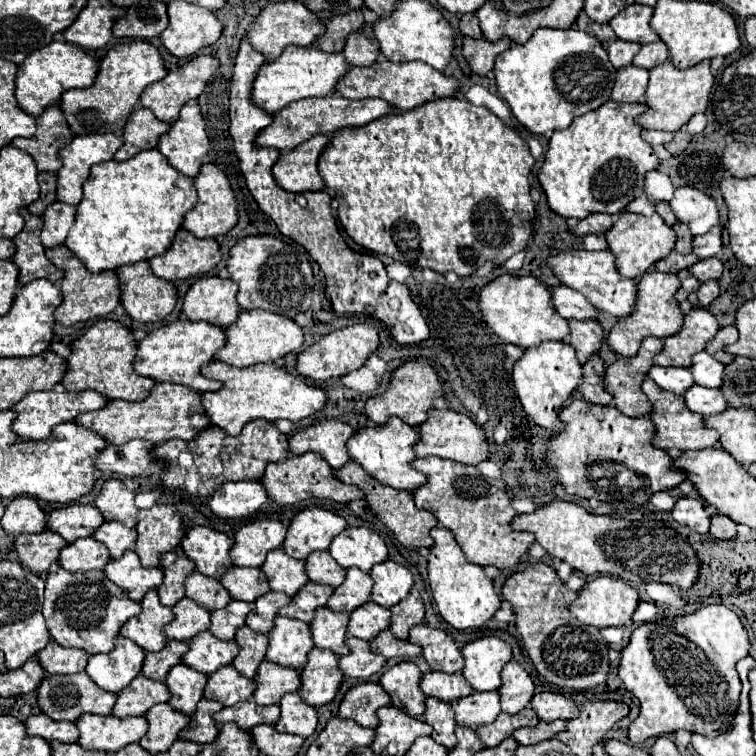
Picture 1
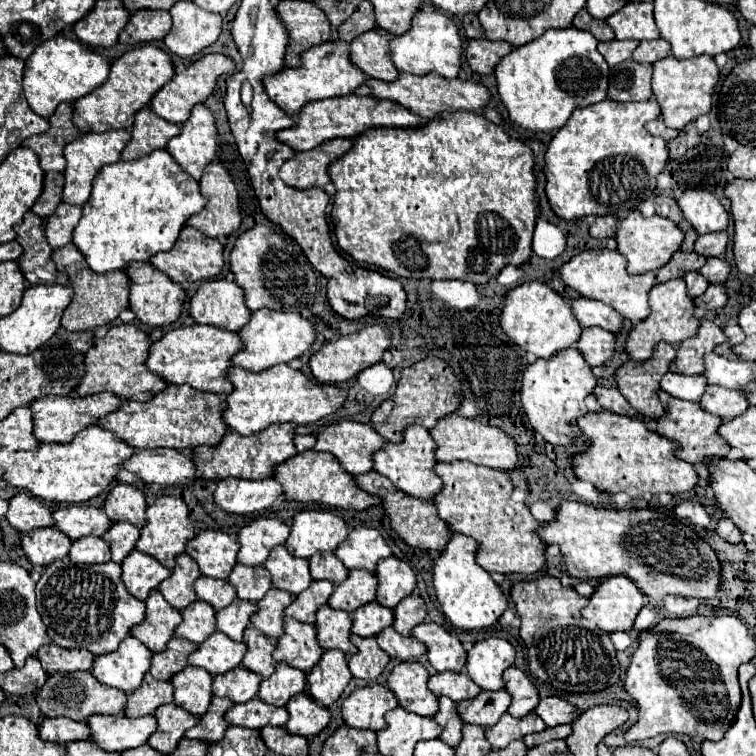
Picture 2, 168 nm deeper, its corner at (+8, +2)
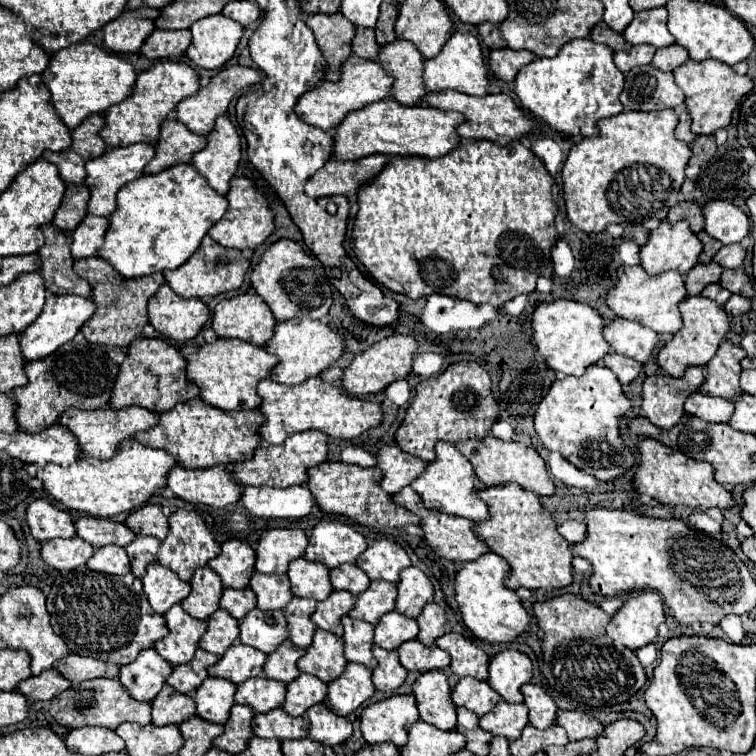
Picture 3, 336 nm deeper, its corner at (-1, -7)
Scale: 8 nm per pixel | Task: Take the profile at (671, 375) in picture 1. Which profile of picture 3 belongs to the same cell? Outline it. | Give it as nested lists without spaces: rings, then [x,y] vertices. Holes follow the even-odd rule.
[[[697,393],[691,395],[685,403],[685,411],[693,417],[699,417],[707,423],[729,423],[735,405],[727,399],[713,399],[709,395]]]

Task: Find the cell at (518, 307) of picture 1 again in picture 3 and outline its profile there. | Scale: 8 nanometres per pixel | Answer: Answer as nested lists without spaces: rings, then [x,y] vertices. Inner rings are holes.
[[[559,299],[553,303],[539,303],[533,313],[533,337],[537,349],[547,359],[547,365],[563,375],[581,377],[589,365],[599,363],[611,351],[611,345],[603,337],[603,329],[603,317],[587,303]]]

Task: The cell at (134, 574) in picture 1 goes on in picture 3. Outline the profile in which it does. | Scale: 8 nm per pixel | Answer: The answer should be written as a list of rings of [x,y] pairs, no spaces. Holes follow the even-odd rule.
[[[157,561],[147,567],[143,589],[153,611],[161,615],[165,615],[171,605],[181,603],[191,593],[191,585],[187,581],[181,581],[171,569],[165,569]]]

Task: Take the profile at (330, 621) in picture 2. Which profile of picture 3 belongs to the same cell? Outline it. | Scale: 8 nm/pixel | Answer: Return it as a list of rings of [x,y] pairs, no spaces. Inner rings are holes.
[[[353,617],[341,619],[343,629],[345,629],[345,659],[361,663],[365,667],[375,667],[377,661],[371,653],[373,647],[373,631],[375,627],[367,621],[359,621]]]

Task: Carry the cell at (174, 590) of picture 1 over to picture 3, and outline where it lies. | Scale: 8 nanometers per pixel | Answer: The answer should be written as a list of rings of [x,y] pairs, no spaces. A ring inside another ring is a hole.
[[[199,567],[191,579],[191,595],[187,595],[181,605],[195,619],[209,619],[219,609],[219,599],[223,595],[223,583],[211,567]]]

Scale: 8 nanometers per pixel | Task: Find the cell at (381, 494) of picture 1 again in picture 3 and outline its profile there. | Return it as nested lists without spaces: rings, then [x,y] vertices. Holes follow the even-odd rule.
[[[405,487],[401,493],[393,495],[395,503],[417,513],[421,517],[421,527],[425,531],[425,541],[429,543],[429,547],[439,555],[439,557],[445,557],[449,561],[459,561],[459,563],[465,563],[465,561],[475,561],[479,559],[481,555],[489,553],[491,549],[477,537],[477,533],[473,531],[475,523],[465,519],[465,517],[453,517],[453,515],[447,515],[447,513],[441,513],[441,511],[435,511],[435,509],[425,509],[423,507],[423,501],[421,497],[411,489],[411,487]]]

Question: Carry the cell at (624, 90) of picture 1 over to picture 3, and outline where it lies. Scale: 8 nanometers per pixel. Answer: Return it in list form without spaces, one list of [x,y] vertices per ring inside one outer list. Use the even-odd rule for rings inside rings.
[[[653,65],[635,67],[625,73],[621,103],[627,111],[661,111],[679,107],[683,101],[685,93],[677,87],[673,73],[665,73]]]

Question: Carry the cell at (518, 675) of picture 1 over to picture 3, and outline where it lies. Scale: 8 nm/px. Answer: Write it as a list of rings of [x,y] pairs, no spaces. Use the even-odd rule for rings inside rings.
[[[533,683],[521,687],[521,691],[525,695],[525,705],[529,707],[529,723],[537,729],[551,727],[557,717],[555,701],[539,685]]]

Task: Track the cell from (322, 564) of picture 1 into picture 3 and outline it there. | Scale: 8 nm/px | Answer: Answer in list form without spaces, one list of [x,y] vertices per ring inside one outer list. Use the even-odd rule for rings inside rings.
[[[345,565],[331,571],[331,583],[337,591],[349,591],[353,595],[359,595],[369,587],[371,579],[357,565]]]

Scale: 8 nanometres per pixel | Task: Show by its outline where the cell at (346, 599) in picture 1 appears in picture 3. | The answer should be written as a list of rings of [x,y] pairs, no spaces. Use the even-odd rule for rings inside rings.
[[[371,581],[369,589],[357,595],[357,603],[349,615],[377,625],[385,613],[395,609],[395,599],[397,599],[397,585],[385,581]]]

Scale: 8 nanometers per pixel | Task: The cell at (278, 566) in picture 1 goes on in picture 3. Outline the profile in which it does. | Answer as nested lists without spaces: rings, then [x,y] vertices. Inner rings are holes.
[[[295,559],[289,565],[291,589],[297,597],[311,597],[315,601],[323,601],[333,591],[329,581],[329,569],[325,565],[317,565],[307,559]]]

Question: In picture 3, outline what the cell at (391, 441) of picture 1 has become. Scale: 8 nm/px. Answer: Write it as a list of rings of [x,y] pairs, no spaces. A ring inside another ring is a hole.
[[[445,441],[437,443],[435,451],[437,451],[437,459],[427,465],[425,475],[417,477],[411,483],[411,487],[421,495],[425,507],[445,511],[445,513],[457,515],[457,517],[467,517],[467,519],[471,519],[475,523],[481,523],[481,521],[489,519],[489,507],[477,495],[477,491],[481,487],[479,487],[479,481],[477,481],[477,477],[473,473],[471,463],[465,459],[465,455],[461,451],[457,451],[455,445],[445,443]]]

